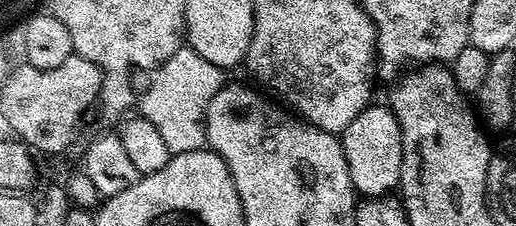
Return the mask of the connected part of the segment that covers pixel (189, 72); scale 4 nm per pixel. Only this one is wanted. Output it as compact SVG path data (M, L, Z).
M180 47L167 62L150 74L151 82L143 94L138 94L137 109L153 127L157 127L165 147L172 155L197 151L207 145L205 115L209 99L225 84L224 70L218 69L209 59L201 59L190 47Z

